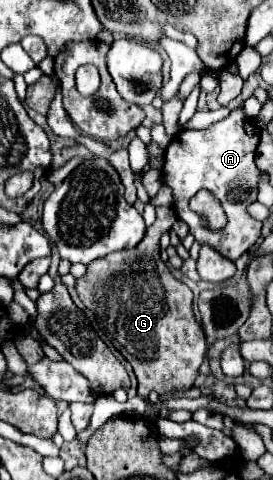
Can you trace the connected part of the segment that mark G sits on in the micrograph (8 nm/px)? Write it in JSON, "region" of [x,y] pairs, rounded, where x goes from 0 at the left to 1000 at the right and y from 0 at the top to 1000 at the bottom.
{"region":[[[575,431],[575,456],[538,473],[502,515],[348,540],[275,590],[297,631],[348,652],[385,702],[480,756],[509,794],[509,827],[538,835],[538,852],[560,848],[546,835],[560,815],[582,823],[685,815],[722,790],[758,735],[751,694],[707,652],[700,602],[648,585],[582,540],[582,494],[641,460],[641,444],[619,431]]]}

